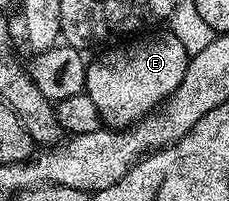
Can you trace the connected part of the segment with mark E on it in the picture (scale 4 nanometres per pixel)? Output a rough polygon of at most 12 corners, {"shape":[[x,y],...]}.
{"shape":[[170,30],[87,64],[108,128],[151,114],[185,77]]}

